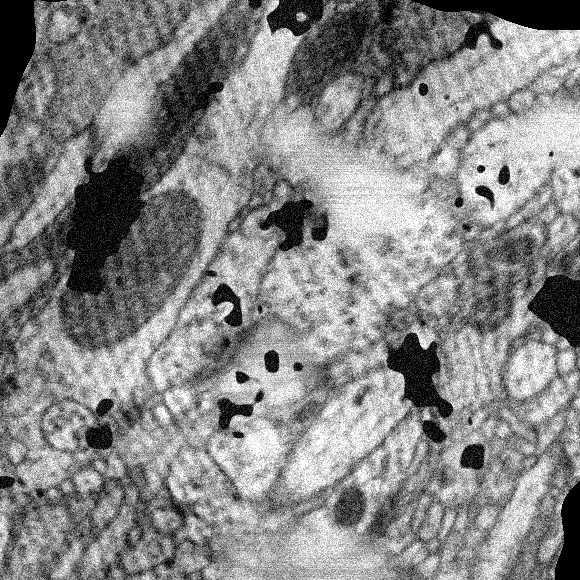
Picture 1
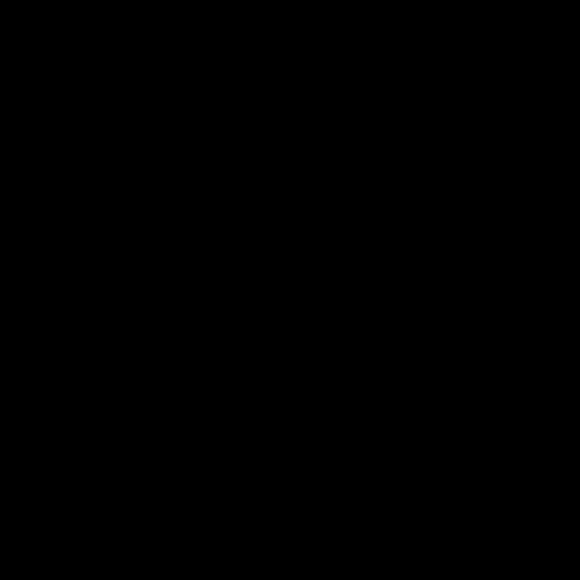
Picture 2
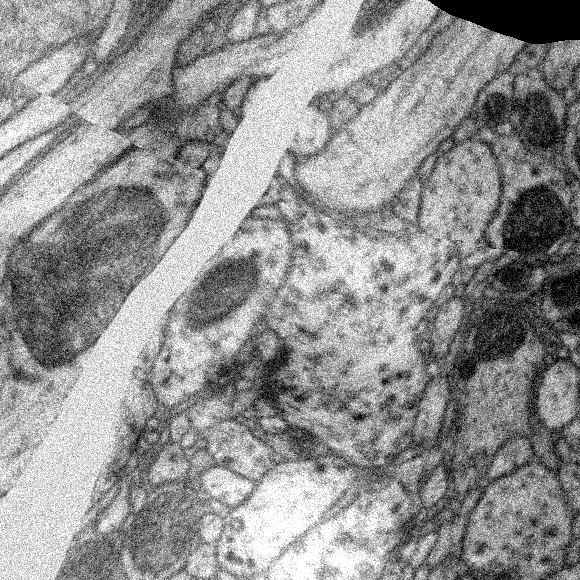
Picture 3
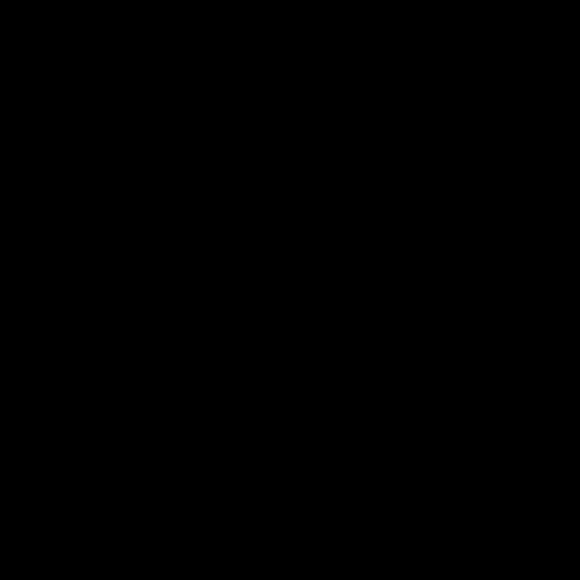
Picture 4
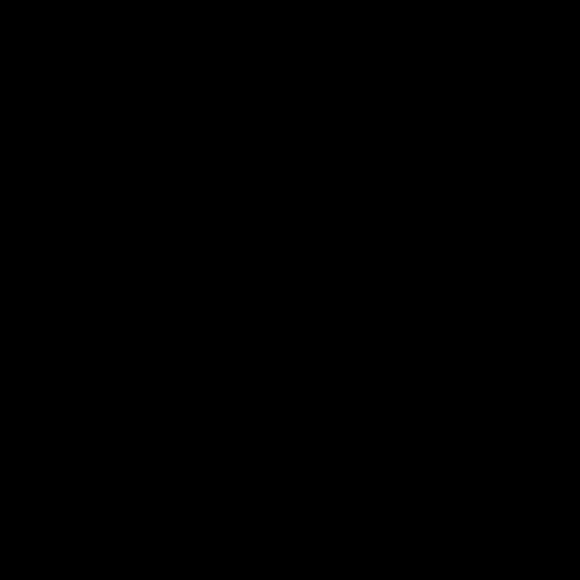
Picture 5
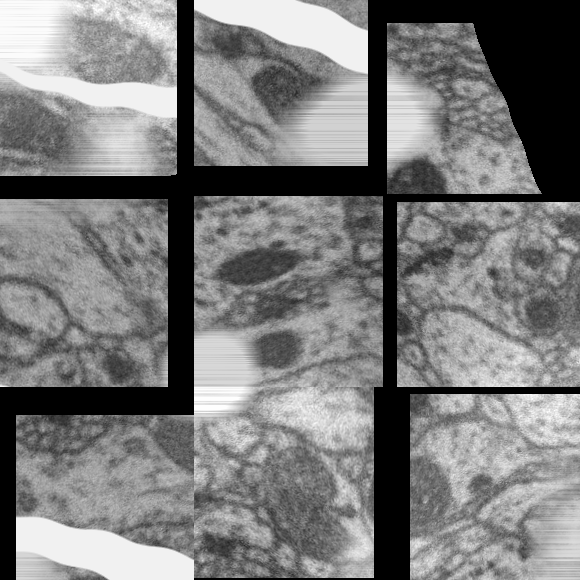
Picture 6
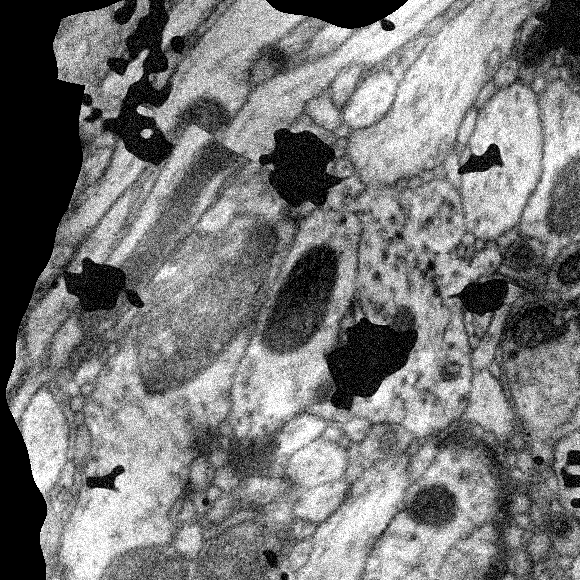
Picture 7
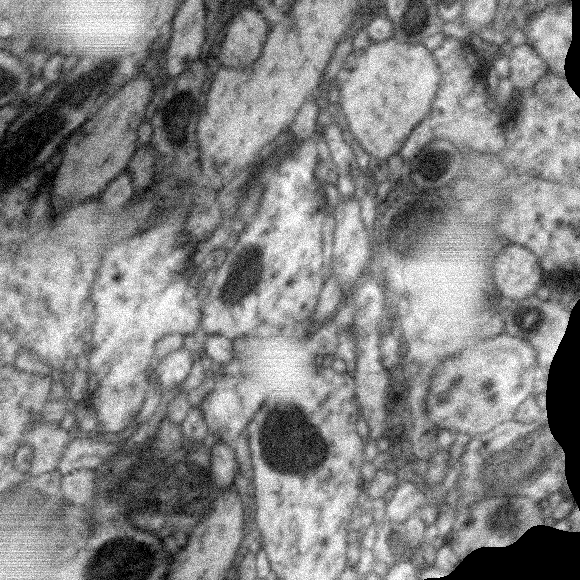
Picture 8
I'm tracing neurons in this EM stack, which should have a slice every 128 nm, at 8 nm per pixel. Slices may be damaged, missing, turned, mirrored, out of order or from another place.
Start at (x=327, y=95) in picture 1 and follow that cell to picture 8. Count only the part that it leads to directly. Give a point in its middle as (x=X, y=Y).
(x=247, y=34)

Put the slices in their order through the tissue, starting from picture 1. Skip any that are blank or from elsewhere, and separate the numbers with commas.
1, 3, 7, 6, 8

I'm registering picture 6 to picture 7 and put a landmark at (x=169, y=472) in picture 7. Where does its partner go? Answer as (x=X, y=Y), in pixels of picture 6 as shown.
(x=81, y=461)

